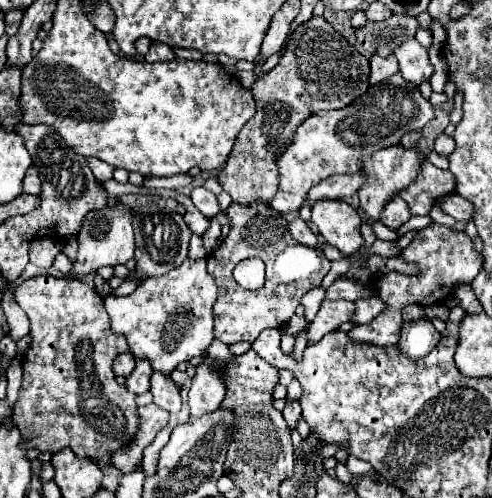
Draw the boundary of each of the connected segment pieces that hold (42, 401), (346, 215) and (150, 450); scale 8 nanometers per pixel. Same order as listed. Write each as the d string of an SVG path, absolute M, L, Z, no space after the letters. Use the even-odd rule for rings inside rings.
M55 261L53 266L60 271L64 276L63 278L53 278L53 276L37 276L37 278L29 278L25 280L17 290L15 290L15 302L25 310L25 314L29 316L31 320L31 346L29 350L25 352L23 356L23 382L21 382L21 390L19 390L19 398L15 402L15 424L21 432L21 448L25 444L25 448L37 448L39 452L57 452L57 450L63 450L63 448L71 448L77 456L81 458L95 458L95 460L103 460L103 462L109 462L109 456L111 452L115 452L119 446L125 446L131 442L131 438L135 436L137 432L137 426L139 426L139 420L137 420L137 404L135 404L135 394L131 394L125 386L119 386L117 380L115 380L115 374L111 370L111 364L113 364L113 358L127 352L127 344L125 344L125 338L123 336L117 336L111 332L109 328L109 316L105 314L105 306L103 306L103 298L95 292L93 286L77 280L77 278L71 278L68 276L72 269L72 261Z
M341 200L317 202L311 220L317 224L319 234L345 256L355 254L365 244L361 236L361 216Z
M165 426L155 436L155 440L145 448L145 452L143 452L143 470L145 470L145 476L153 476L157 472L157 454L165 446L165 442L169 440L169 434L171 434L171 428Z

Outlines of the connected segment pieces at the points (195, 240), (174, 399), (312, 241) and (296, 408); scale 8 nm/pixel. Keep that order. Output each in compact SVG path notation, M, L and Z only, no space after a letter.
M191 236L191 244L189 244L189 258L206 258L208 255L207 250L201 244L201 236Z
M153 372L149 392L153 394L153 402L159 408L167 410L169 414L177 414L181 410L181 394L179 394L177 386L169 378L165 380L165 376L161 372Z
M295 218L291 224L289 224L289 234L299 242L299 244L305 244L309 248L315 248L317 246L317 236L309 230L309 226L301 220L301 218Z
M285 398L285 402L287 402L287 404L285 404L285 410L283 410L283 416L285 416L289 428L293 430L293 428L297 426L299 418L301 418L301 406L299 406L299 400L289 400L289 398Z

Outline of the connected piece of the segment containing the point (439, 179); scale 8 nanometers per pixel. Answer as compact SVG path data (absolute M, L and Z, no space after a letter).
M425 160L421 176L401 192L401 198L407 202L413 216L425 216L431 212L435 200L451 190L455 190L455 176Z

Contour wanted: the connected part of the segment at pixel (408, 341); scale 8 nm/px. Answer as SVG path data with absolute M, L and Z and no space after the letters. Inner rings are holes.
M421 318L421 320L403 324L397 346L403 350L403 354L409 354L411 358L423 358L433 350L433 346L437 344L437 338L439 338L439 332L431 324L431 320Z

